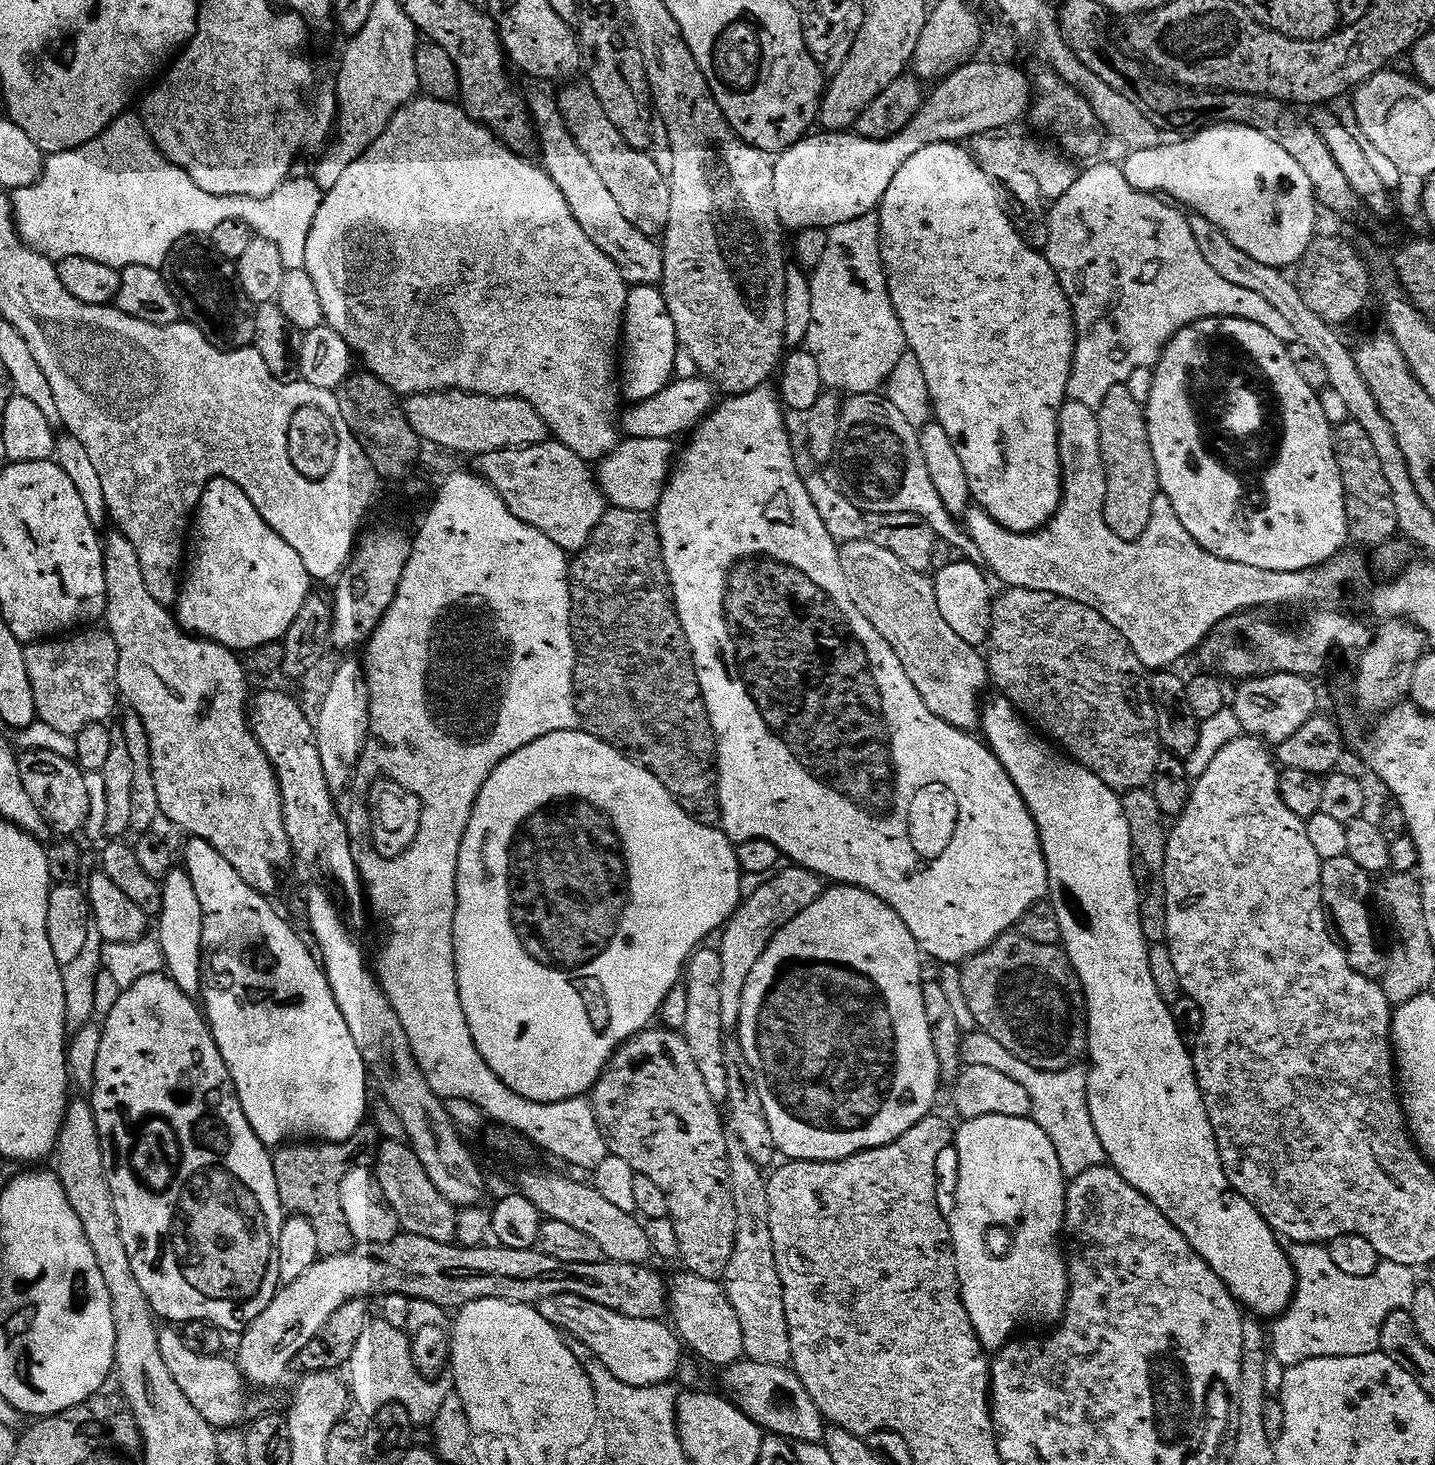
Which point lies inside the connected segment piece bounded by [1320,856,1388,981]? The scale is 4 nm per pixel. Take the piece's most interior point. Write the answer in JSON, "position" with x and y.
{"position":[1346,888]}

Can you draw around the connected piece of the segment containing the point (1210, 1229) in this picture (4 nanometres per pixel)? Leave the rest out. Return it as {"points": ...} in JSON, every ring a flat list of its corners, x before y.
{"points":[[997,698,993,704,985,703,983,705,982,736,988,747,992,749,992,753,998,758,998,762,1002,762,1006,774,1010,774,1014,786,1018,786,1018,794,1022,794,1022,798,1038,826,1038,834,1048,867,1048,896,1058,914,1058,923,1062,926,1062,947,1067,952,1070,962,1078,974,1080,984,1084,988,1084,999,1088,1001,1087,1059,1092,1060,1092,1064,1090,1063,1088,1068,1088,1105,1090,1106,1090,1118,1094,1122,1094,1130,1098,1134,1098,1138,1102,1138,1102,1146,1108,1155,1107,1163,1115,1168,1118,1174,1122,1174,1122,1178,1126,1178,1126,1182,1130,1182,1130,1186,1134,1186,1143,1196,1150,1198,1150,1202,1154,1202,1154,1206,1158,1206,1158,1210,1162,1210,1162,1214,1166,1214,1170,1223,1186,1237,1190,1246,1194,1246,1197,1254,1208,1263,1208,1268,1214,1270,1214,1274,1218,1274,1218,1278,1222,1278,1222,1282,1230,1290,1230,1294,1237,1304,1243,1306,1247,1311,1249,1308,1252,1311,1249,1313,1260,1318,1283,1316,1284,1311,1292,1305,1292,1299,1296,1293,1296,1271,1291,1260,1288,1259,1281,1237,1273,1232,1272,1227,1262,1218,1262,1214,1258,1214,1258,1210,1253,1204,1246,1202,1246,1198,1242,1198,1242,1194,1234,1191,1226,1178,1220,1151,1216,1145,1216,1135,1210,1126,1208,1111,1196,1081,1196,1068,1192,1064,1192,1052,1189,1045,1185,1044,1178,1034,1178,1026,1174,1026,1170,1005,1162,1002,1162,998,1158,994,1158,986,1154,986,1154,978,1150,975,1150,958,1148,957,1150,945,1144,939,1142,922,1140,921,1140,892,1136,888,1132,873,1130,826,1126,822,1121,797,1113,792,1110,786,1106,786,1106,782,1102,782,1102,778,1098,778,1090,770,1086,770,1082,765,1065,755,1063,751,1053,747,1029,721,1017,712,1015,706,1008,700]]}

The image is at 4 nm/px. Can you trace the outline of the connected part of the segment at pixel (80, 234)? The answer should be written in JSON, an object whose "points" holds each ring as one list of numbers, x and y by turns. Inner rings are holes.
{"points":[[125,114,115,120,98,139,86,142,80,148,51,153,44,163,44,174,38,178,38,182,34,182,25,188,15,189,14,219,16,229,20,232,25,244,35,252,41,252,43,256,49,256,50,259,57,262,75,256,78,258,94,258,94,262,103,262,106,266,123,270,130,266,150,266,151,268,163,269,170,250,179,240,187,236,207,237,221,222,227,222,228,219,234,218,238,222,246,222,246,226,250,226,256,236,274,242,278,246,278,250,281,251,282,262,288,270,302,270,306,266,306,242,310,238,310,226,314,226,314,218,318,218,318,206,322,206,324,193,316,185,315,179,290,178,282,186,278,186,278,190,274,190,274,194,270,194,265,200,262,198,246,198,245,196,211,196,206,194,206,190,194,186,194,178,190,178,190,174,186,174,186,170,174,166,160,153,139,115]]}

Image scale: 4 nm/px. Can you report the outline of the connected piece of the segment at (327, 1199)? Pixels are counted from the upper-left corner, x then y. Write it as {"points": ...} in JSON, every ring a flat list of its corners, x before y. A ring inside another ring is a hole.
{"points":[[365,1126,356,1135,341,1144,323,1142,292,1142,275,1149,272,1157,274,1178,278,1182,280,1204,285,1213,304,1216,318,1234,318,1246,324,1256,337,1256,355,1248,358,1241,346,1222,340,1201,340,1183,352,1168,373,1163,382,1135,376,1128]]}

